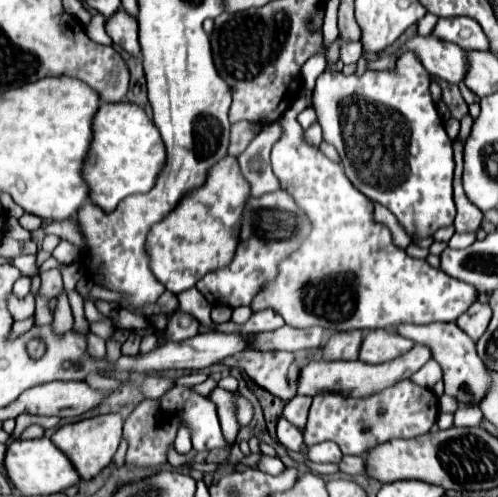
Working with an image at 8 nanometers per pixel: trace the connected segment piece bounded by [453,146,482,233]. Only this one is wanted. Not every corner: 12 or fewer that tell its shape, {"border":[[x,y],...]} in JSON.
{"border":[[463,146],[454,149],[456,233],[478,229],[482,211],[464,195]]}

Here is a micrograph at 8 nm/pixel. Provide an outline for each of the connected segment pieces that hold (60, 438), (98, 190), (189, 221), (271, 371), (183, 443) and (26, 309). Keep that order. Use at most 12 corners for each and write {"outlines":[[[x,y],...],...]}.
{"outlines":[[[120,415],[60,427],[50,441],[82,481],[112,461],[122,439]],[[100,103],[82,165],[104,211],[148,193],[166,159],[134,103]],[[226,155],[150,237],[150,271],[194,287],[238,247],[250,197]],[[290,351],[238,353],[220,365],[290,401],[300,367]],[[178,429],[174,447],[178,453],[192,449],[190,429]],[[8,295],[8,311],[14,321],[34,313],[34,295],[18,299]]]}

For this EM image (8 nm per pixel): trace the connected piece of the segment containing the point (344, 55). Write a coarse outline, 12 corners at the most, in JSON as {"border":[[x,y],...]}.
{"border":[[358,41],[342,47],[340,59],[344,65],[358,63],[362,45]]}

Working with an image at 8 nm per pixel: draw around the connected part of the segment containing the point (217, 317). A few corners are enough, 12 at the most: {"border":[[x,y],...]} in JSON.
{"border":[[226,305],[212,309],[214,323],[230,321],[232,309]]}

